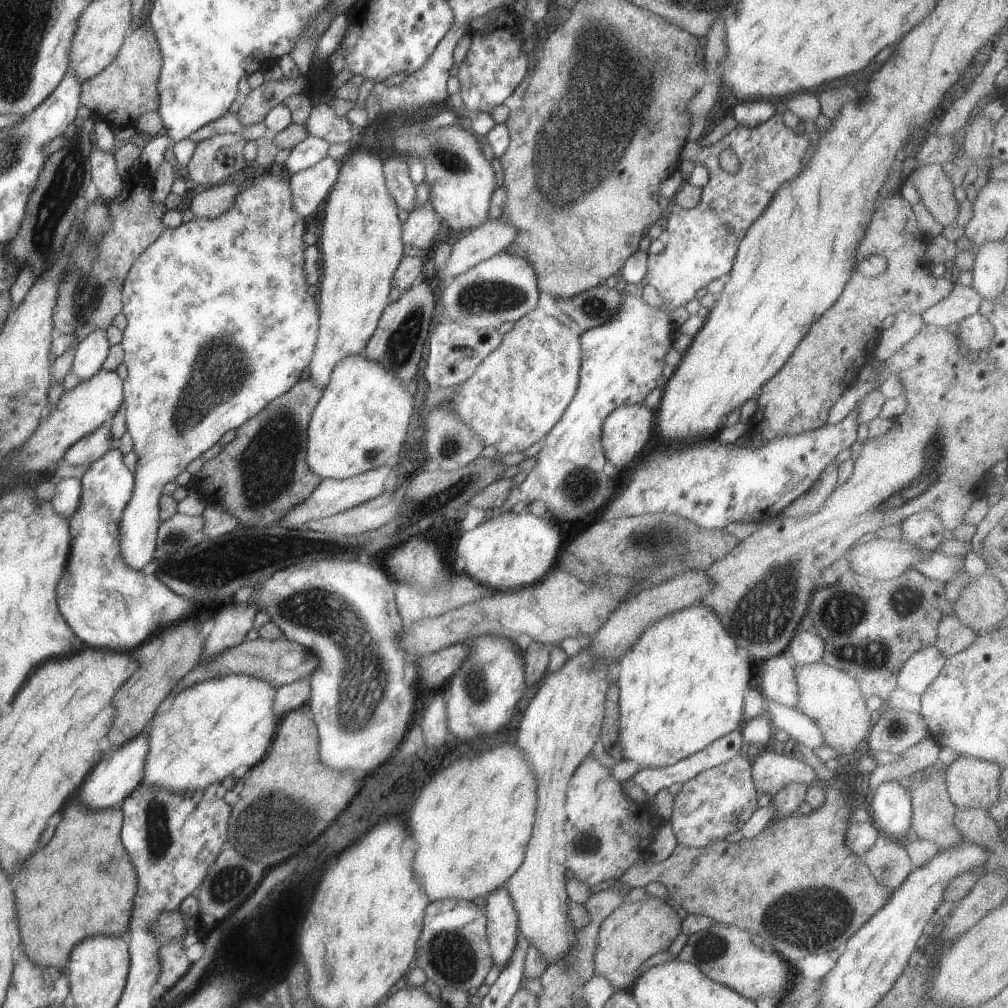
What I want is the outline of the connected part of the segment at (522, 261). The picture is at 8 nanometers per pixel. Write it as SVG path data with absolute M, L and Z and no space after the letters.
M504 251L479 262L463 272L443 287L442 312L447 320L456 321L467 327L495 328L504 322L516 322L525 314L538 308L541 290L537 285L537 276L529 260Z

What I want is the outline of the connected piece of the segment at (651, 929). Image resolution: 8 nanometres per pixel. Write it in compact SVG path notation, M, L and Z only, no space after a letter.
M658 897L627 902L615 908L599 928L599 943L594 957L595 974L608 978L617 991L630 990L630 986L638 978L636 972L640 965L652 955L667 950L681 933L681 922L676 907Z

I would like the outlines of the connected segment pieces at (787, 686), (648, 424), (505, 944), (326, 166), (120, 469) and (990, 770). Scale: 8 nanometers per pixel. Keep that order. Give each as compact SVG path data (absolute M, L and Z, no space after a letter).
M780 654L765 660L762 664L762 693L770 700L792 709L799 702L795 663L786 654Z
M644 403L622 405L604 420L601 434L605 457L624 470L652 438L654 412Z
M504 885L487 894L485 915L493 962L503 969L514 952L519 933L519 918Z
M324 157L314 166L290 175L294 210L305 219L327 199L340 170L340 162Z
M118 449L104 455L96 463L91 464L81 478L82 492L78 510L69 520L69 533L72 537L72 554L68 566L57 584L57 603L63 617L70 623L70 628L80 636L84 644L98 649L133 652L151 636L170 625L197 614L196 603L191 599L178 595L166 583L155 575L147 575L138 569L129 567L121 552L119 532L125 508L133 496L136 486L136 473L131 471Z
M958 755L945 767L945 785L958 810L989 809L999 797L1003 768L996 763Z

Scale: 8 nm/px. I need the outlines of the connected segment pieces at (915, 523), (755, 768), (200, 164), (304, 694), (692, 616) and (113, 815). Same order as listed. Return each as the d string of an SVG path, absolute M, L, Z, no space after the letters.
M933 510L914 513L901 524L903 538L923 551L936 551L948 536L938 513Z
M777 746L762 750L752 759L751 773L755 790L772 797L790 782L808 786L819 783L812 766L792 755L787 756Z
M224 133L197 143L184 174L190 185L217 185L224 178L246 168L242 156L246 140L236 133Z
M310 675L300 680L282 685L275 692L273 711L280 720L287 712L298 708L305 708L308 705L311 695Z
M706 603L690 605L648 625L619 660L619 741L623 758L636 761L641 768L673 765L738 729L743 722L744 699L753 684L750 661Z
M78 798L64 812L64 820L58 826L56 842L50 842L48 848L42 848L38 856L34 854L18 872L18 882L12 884L18 888L18 912L22 912L20 931L23 950L35 963L43 967L56 967L65 970L72 950L84 939L96 935L120 937L128 930L133 898L140 886L137 869L130 862L128 851L121 841L123 810L120 806L102 810L85 807Z

